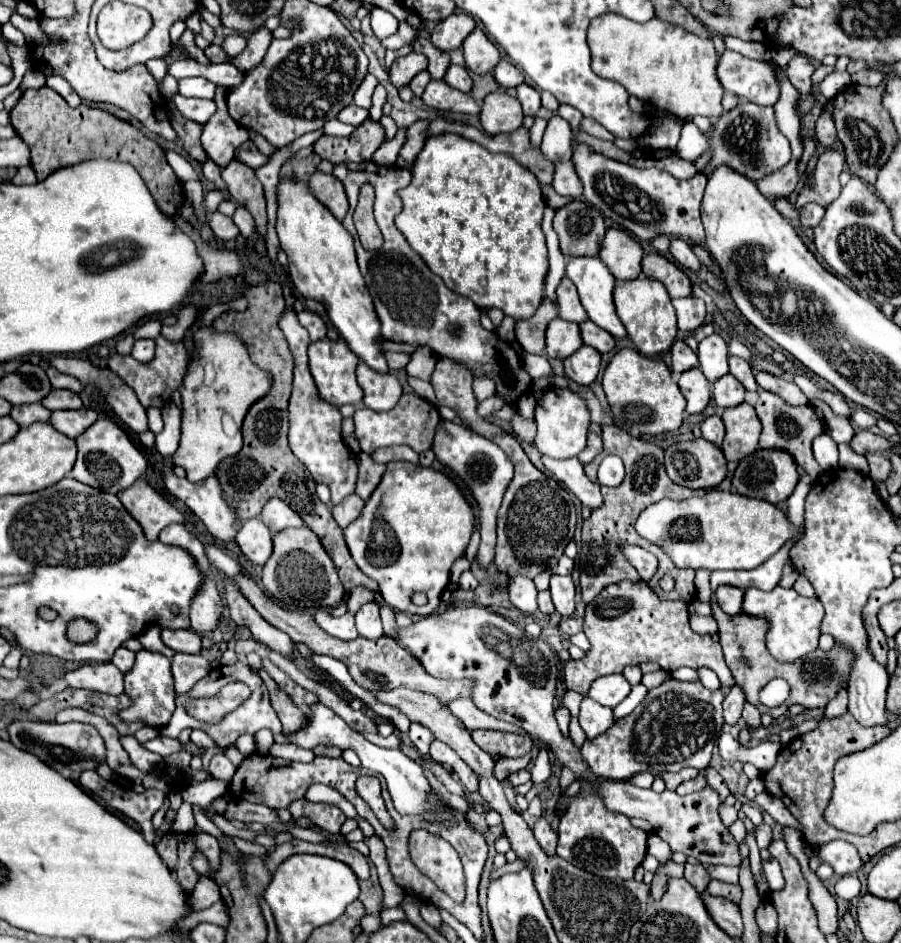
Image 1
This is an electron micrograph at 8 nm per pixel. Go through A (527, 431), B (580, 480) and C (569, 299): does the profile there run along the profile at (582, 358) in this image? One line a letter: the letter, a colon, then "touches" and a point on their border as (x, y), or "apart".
A: apart
B: apart
C: apart

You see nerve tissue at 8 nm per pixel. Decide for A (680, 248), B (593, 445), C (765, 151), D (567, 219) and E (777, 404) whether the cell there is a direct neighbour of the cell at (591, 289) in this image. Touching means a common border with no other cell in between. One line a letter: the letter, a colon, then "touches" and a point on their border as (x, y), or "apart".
A: apart
B: apart
C: apart
D: touches (582, 256)
E: apart

